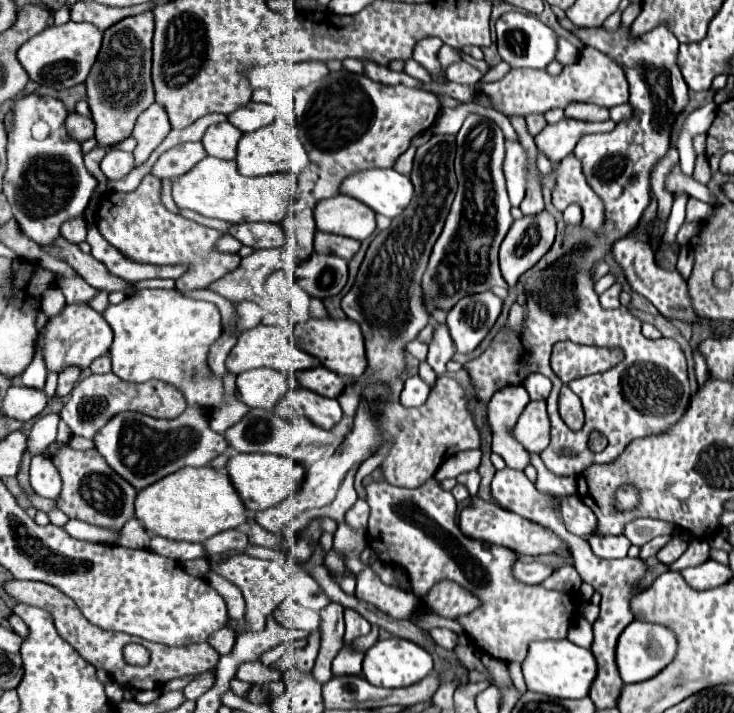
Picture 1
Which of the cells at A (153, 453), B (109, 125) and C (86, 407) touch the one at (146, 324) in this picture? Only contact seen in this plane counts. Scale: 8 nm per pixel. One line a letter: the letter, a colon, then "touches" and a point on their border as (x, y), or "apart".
A: touches (198, 406)
B: apart
C: touches (150, 379)

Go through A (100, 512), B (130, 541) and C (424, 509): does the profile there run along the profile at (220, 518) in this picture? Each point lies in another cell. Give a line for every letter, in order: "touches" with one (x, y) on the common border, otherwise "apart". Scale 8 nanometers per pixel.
A: touches (133, 504)
B: touches (142, 526)
C: apart

